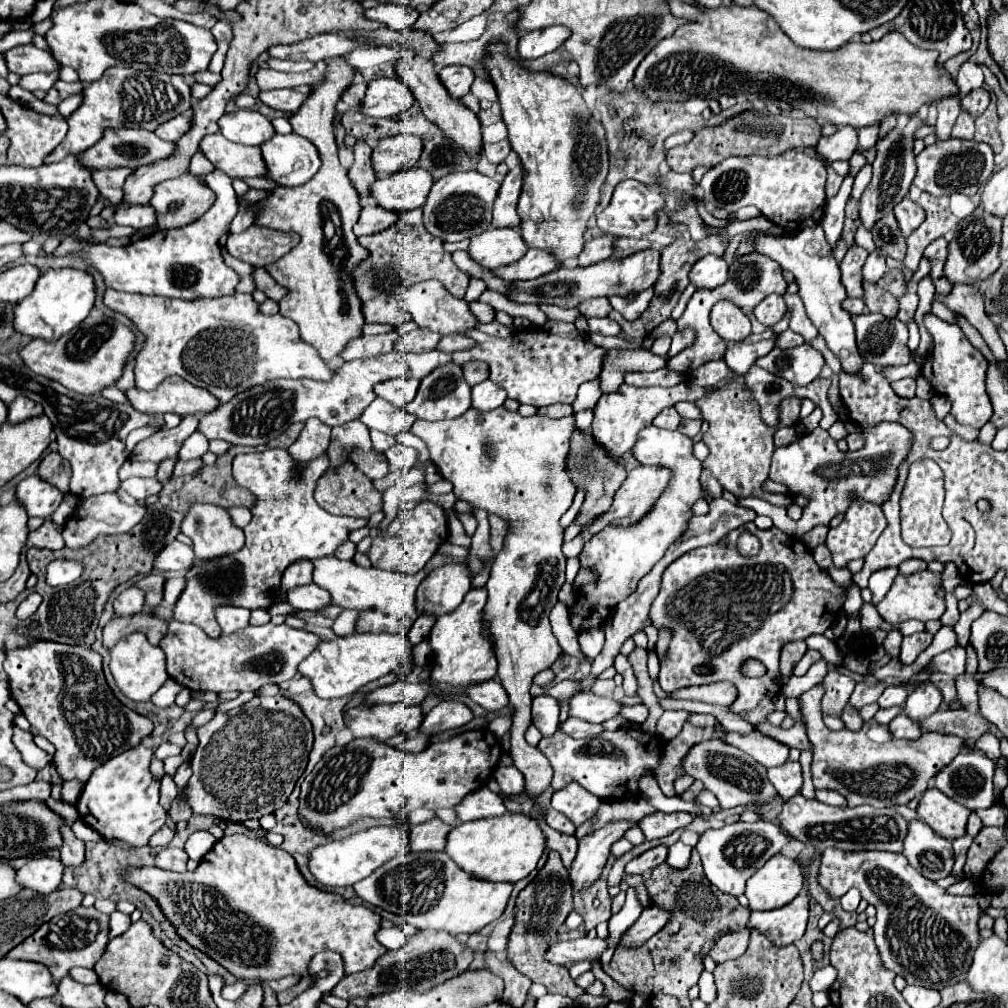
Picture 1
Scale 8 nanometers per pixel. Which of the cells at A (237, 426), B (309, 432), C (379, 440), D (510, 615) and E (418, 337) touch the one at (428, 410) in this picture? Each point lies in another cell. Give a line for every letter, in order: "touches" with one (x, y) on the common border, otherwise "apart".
A: touches (434, 368)
B: apart
C: apart
D: touches (445, 418)
E: apart

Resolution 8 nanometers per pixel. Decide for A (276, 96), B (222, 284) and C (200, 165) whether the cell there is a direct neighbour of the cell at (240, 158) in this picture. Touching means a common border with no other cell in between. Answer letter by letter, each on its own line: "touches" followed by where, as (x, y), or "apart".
A: apart
B: touches (224, 172)
C: touches (207, 158)

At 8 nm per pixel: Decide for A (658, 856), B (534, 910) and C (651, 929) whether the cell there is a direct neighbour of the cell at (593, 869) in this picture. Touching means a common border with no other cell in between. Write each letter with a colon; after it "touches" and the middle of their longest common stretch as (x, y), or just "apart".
A: apart
B: touches (569, 882)
C: apart

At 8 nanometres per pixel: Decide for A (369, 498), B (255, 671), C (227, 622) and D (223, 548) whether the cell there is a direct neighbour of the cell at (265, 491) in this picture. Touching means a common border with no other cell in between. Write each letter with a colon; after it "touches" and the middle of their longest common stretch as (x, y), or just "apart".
A: touches (328, 510)
B: touches (193, 624)
C: touches (227, 604)
D: touches (227, 555)

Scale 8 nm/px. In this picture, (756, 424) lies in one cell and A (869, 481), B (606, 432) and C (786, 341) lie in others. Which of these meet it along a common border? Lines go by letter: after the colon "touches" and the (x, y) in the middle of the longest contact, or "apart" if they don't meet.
A: touches (762, 500)
B: touches (704, 396)
C: apart

